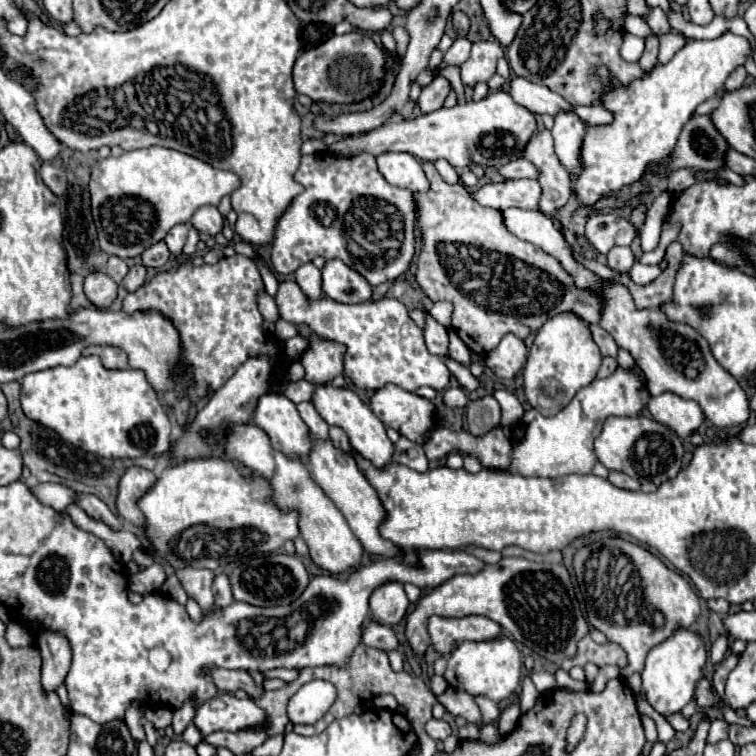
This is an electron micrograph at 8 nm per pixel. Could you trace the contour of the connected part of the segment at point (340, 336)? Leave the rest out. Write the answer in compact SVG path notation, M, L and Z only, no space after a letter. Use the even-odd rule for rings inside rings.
M280 280L274 300L282 320L296 326L306 324L316 336L348 346L344 356L344 374L358 388L378 390L390 382L402 390L414 392L420 386L444 390L450 384L452 372L446 366L446 356L428 352L422 338L422 328L408 316L406 306L394 298L362 304L340 304L330 298L308 302L294 280Z

